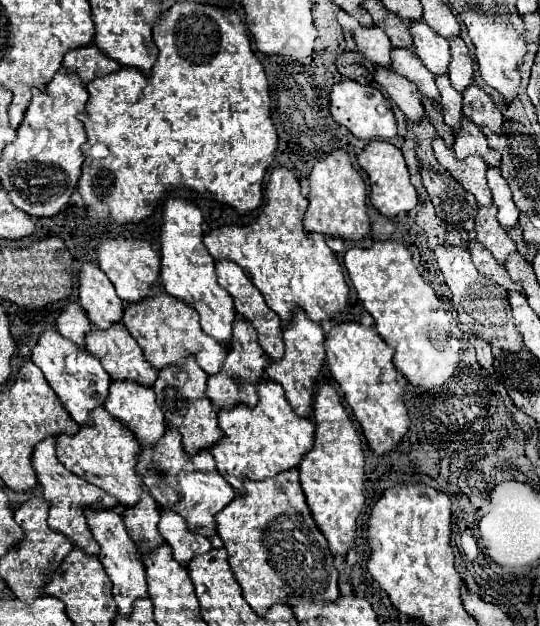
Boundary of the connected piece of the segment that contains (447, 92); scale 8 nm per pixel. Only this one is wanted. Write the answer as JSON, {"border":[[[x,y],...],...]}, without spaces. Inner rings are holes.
{"border":[[[439,74],[435,80],[437,80],[437,88],[441,92],[441,106],[443,106],[445,124],[457,130],[461,124],[461,94],[451,86],[447,74]]]}

